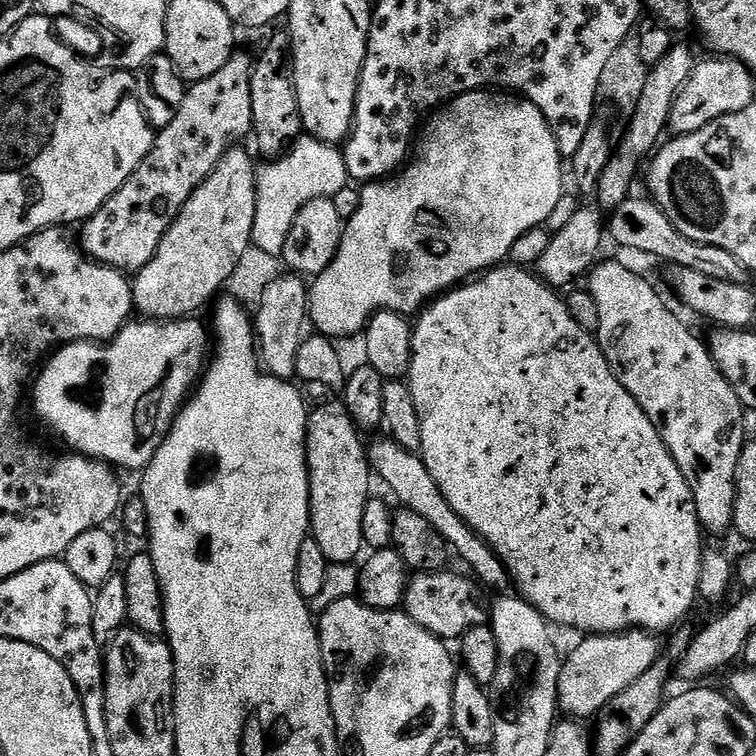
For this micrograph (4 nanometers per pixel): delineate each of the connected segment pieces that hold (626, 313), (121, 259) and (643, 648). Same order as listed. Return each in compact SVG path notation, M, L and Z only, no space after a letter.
M616 260L597 263L586 277L586 290L598 306L600 329L594 333L602 354L618 382L642 406L646 418L654 422L666 450L678 462L678 470L692 491L700 527L712 536L724 536L733 531L736 501L736 471L738 458L746 443L744 415L746 409L734 394L732 383L718 370L707 343L699 340L670 309L664 305L656 288L644 276Z
M233 54L218 74L195 81L185 91L174 122L155 133L150 154L138 170L89 220L83 221L78 243L91 260L125 274L141 272L154 258L166 230L170 230L190 194L239 141L236 139L251 133L250 78L254 64L240 55Z
M633 630L631 632L614 632L611 634L588 634L584 640L569 656L563 657L560 665L560 681L558 682L558 708L565 717L584 718L580 716L595 717L610 702L610 698L618 698L626 686L638 682L650 666L658 659L662 652L662 644L659 644L657 637L651 632L643 630Z

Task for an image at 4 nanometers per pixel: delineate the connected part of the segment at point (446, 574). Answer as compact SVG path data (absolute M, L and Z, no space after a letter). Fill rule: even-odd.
M452 571L415 573L408 581L402 605L403 611L414 622L418 622L418 626L445 642L459 641L474 626L485 624L490 616L486 600L484 604L485 593L478 587L477 581L471 575L459 576Z

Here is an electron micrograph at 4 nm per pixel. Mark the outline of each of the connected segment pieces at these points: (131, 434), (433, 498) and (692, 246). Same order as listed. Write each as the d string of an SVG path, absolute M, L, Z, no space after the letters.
M140 318L133 319L124 325L111 340L107 342L81 342L78 344L65 344L56 349L43 361L38 375L30 388L30 400L36 407L36 412L69 444L73 453L82 456L91 456L94 460L103 460L105 464L111 464L117 469L137 468L143 470L154 458L154 454L162 446L166 434L172 429L172 424L176 420L176 415L180 413L182 405L187 401L190 393L195 389L210 356L210 332L204 324L197 318Z
M383 439L367 445L368 463L378 480L381 480L396 495L397 501L395 500L395 503L410 510L415 510L417 514L422 514L422 518L426 518L426 522L430 522L430 526L434 526L434 530L438 530L438 534L442 534L442 538L448 543L449 549L455 555L456 552L460 555L461 562L469 568L465 569L485 589L507 589L504 587L509 587L510 584L508 569L496 557L496 551L467 522L458 518L458 514L454 514L454 510L446 502L442 490L438 490L438 482L434 482L434 478L430 478L430 470L426 470L426 466L419 455L414 452L407 452L396 440Z
M627 202L620 204L611 213L607 221L606 228L612 236L624 248L637 248L640 252L649 252L652 256L657 256L660 260L665 260L665 265L686 266L690 270L699 270L702 274L709 275L710 278L719 278L724 282L734 282L735 284L747 284L750 280L750 273L746 265L738 262L730 250L722 250L722 246L706 246L702 242L694 242L686 238L666 218L664 211L655 202L648 204L633 204Z

